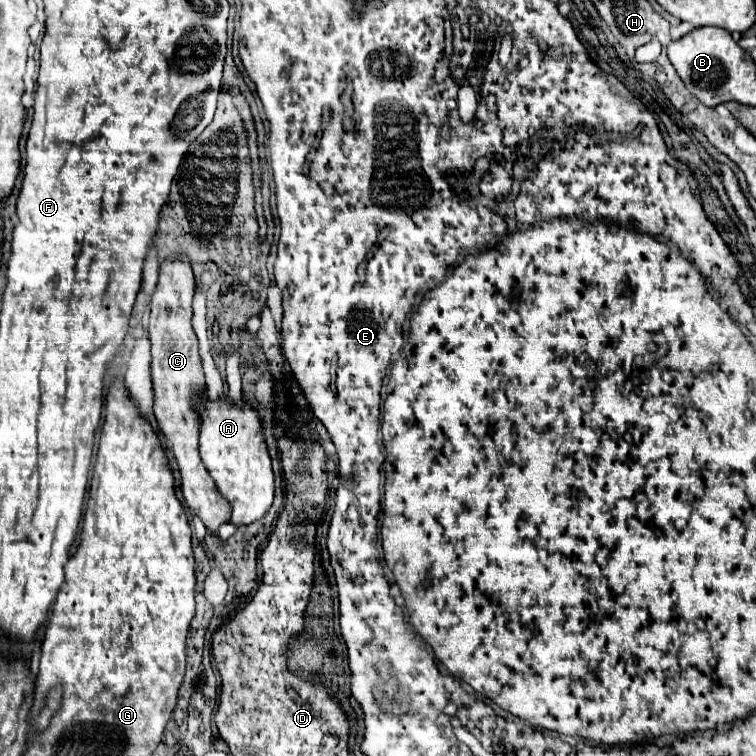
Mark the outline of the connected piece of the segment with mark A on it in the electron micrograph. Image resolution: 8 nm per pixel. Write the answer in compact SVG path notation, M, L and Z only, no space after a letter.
M208 399L200 429L200 457L210 477L214 479L220 495L230 503L230 523L234 527L246 527L262 519L272 507L274 497L274 473L270 455L264 443L260 417L244 401L216 401Z

